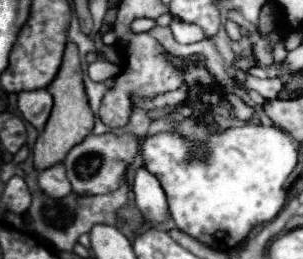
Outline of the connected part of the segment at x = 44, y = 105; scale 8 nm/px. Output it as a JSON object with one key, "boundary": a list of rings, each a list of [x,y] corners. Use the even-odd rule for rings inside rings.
{"boundary":[[[47,90],[41,92],[21,92],[19,94],[19,110],[23,114],[23,118],[33,124],[39,132],[43,130],[49,112],[53,106],[53,98]]]}

